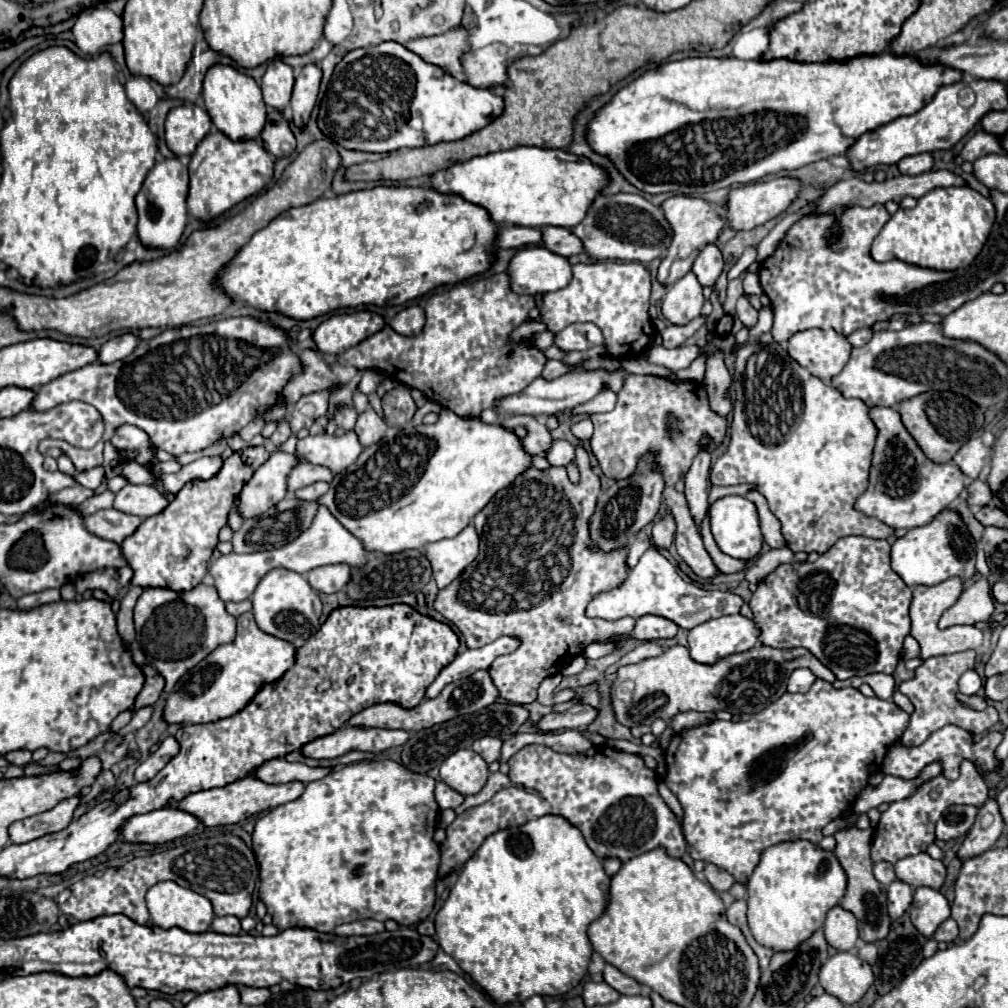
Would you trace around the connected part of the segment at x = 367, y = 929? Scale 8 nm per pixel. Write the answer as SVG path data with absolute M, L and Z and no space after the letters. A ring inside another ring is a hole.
M358 920L358 922L336 926L334 934L380 934L380 930L386 930L384 922L378 922L378 920Z

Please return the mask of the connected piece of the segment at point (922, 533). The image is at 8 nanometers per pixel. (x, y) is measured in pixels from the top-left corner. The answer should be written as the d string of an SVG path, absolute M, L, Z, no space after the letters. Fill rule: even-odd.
M954 510L940 512L930 524L912 528L904 538L898 538L892 544L892 570L908 584L908 586L934 586L950 576L958 576L962 580L970 580L976 574L974 556L970 554L970 532Z

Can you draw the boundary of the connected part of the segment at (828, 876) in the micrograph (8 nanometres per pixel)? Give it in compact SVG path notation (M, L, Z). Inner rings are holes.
M806 840L782 842L762 852L760 864L748 878L748 926L758 944L770 950L796 950L818 928L830 908L846 892L846 874L834 852L818 850Z

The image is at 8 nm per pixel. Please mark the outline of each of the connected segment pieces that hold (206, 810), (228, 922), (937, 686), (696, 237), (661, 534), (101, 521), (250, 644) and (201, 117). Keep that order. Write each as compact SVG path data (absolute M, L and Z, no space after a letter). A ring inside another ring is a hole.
M248 776L248 778L236 780L236 782L232 782L228 786L222 786L222 788L210 788L210 790L202 790L202 792L196 792L196 794L188 794L186 798L182 798L174 806L178 810L188 810L188 814L200 818L200 824L214 828L214 826L236 824L242 818L248 818L248 816L260 814L264 810L276 808L284 802L292 802L292 800L300 798L302 792L304 792L302 782L288 782L288 784L272 786L272 784L264 784L264 782L256 780L254 776Z
M222 916L222 918L214 918L212 922L212 930L218 934L240 934L240 920L236 916Z
M974 650L928 658L916 668L914 678L898 684L898 690L902 694L906 694L910 698L910 702L914 704L914 714L910 714L908 728L904 730L904 734L900 738L900 742L904 746L920 746L932 732L944 728L946 724L956 724L970 734L982 734L998 722L998 712L994 708L990 708L988 712L978 712L972 708L964 708L956 698L958 678L974 666L974 658L976 658Z
M692 196L668 198L662 204L662 212L666 214L666 218L674 230L674 238L672 238L672 244L668 248L666 258L662 260L662 264L658 268L658 280L664 286L672 286L676 280L680 280L684 274L688 274L692 270L692 262L700 254L700 250L708 242L714 244L718 240L718 236L724 230L724 218L720 218L720 210L714 208L710 202L706 202L702 198L692 198Z
M672 516L656 520L652 526L652 538L650 538L652 546L656 546L658 550L668 550L674 542L674 532L676 532L676 524Z
M110 508L110 510L98 510L90 516L84 516L84 522L92 534L120 544L120 542L124 542L124 538L128 538L136 532L136 526L140 526L142 518L136 518L136 516Z
M246 612L246 614L238 616L236 640L230 642L230 644L218 646L198 666L194 666L188 674L184 674L178 680L178 684L174 686L174 692L166 698L164 720L168 724L200 724L200 722L216 722L216 720L228 718L228 716L236 714L238 710L242 710L252 700L252 696L258 692L258 688L262 684L276 682L292 664L294 664L294 648L284 640L278 640L278 638L274 638L270 634L264 634L256 626L254 614Z
M196 104L172 108L166 118L166 144L176 156L192 156L196 142L210 134L212 120L208 112Z

